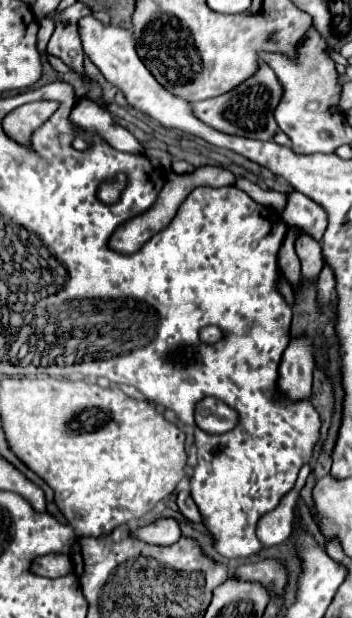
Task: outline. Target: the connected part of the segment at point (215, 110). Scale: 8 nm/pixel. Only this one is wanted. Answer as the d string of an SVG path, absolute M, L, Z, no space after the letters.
M259 64L255 76L247 78L245 84L239 84L239 88L209 98L209 100L201 100L201 102L193 102L191 104L191 112L195 112L195 116L199 120L203 120L203 124L219 130L219 132L227 132L233 136L247 136L247 138L255 138L255 140L271 140L273 134L279 130L273 118L273 110L277 106L281 98L281 86L279 80L275 76L275 72L267 66L267 64Z

